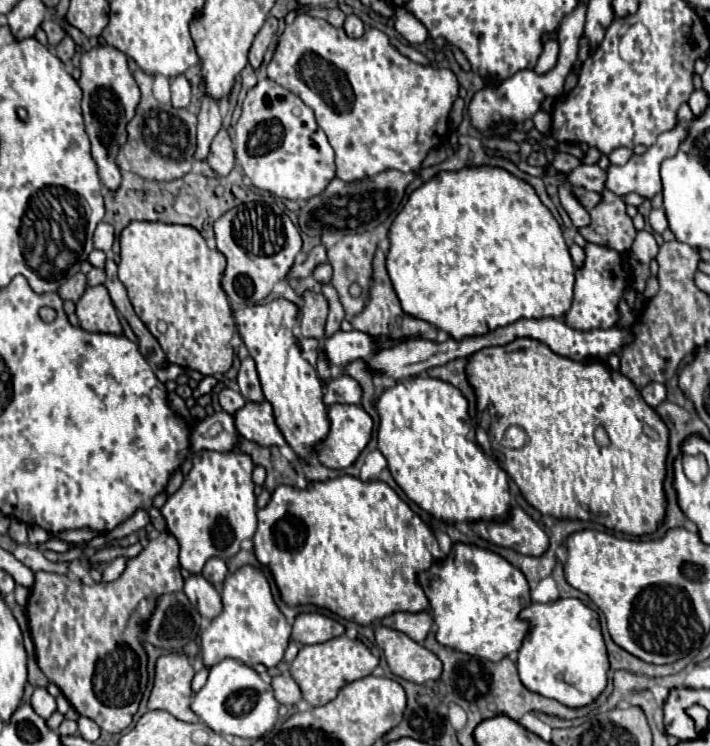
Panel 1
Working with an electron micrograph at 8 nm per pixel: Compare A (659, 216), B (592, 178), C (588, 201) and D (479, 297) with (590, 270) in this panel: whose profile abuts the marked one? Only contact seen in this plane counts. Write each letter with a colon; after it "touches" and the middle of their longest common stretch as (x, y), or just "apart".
A: apart
B: apart
C: apart
D: touches (573, 294)

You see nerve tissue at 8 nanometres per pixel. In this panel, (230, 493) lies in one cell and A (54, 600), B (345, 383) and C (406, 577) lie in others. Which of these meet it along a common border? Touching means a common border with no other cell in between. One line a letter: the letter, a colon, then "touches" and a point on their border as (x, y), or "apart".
A: touches (177, 547)
B: apart
C: touches (257, 524)

